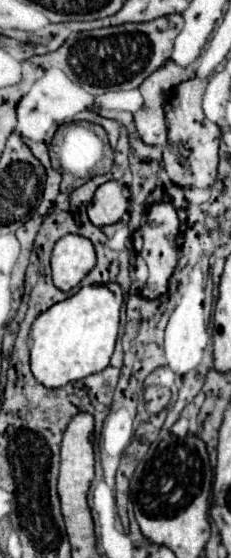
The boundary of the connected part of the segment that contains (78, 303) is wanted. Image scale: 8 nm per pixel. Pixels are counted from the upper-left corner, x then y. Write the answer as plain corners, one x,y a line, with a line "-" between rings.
117,282
109,284
91,284
83,286
75,296
53,304
49,310
41,312
31,326
31,372
37,382
45,388
61,388
67,382
87,378
89,374
101,372
109,366
111,354
115,350
117,332
119,332
119,310
123,304
123,292

